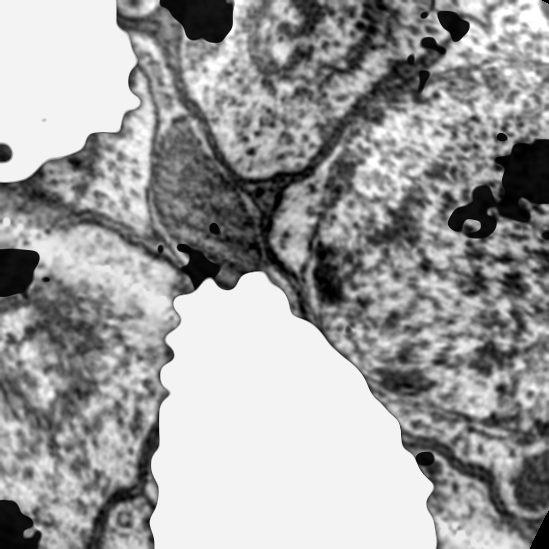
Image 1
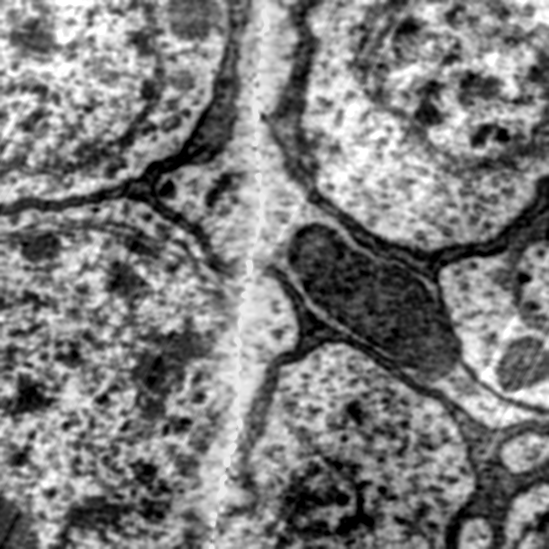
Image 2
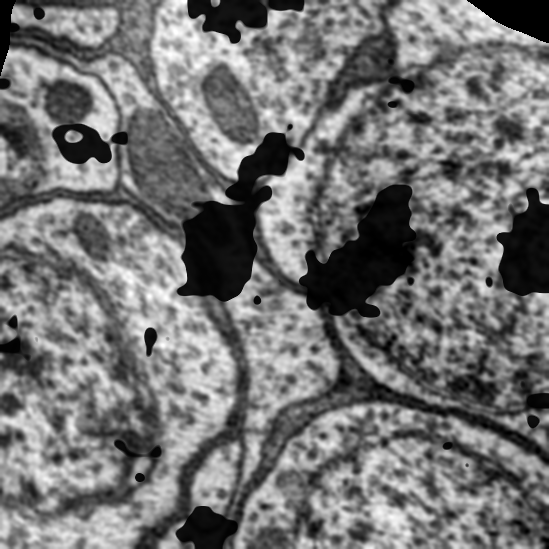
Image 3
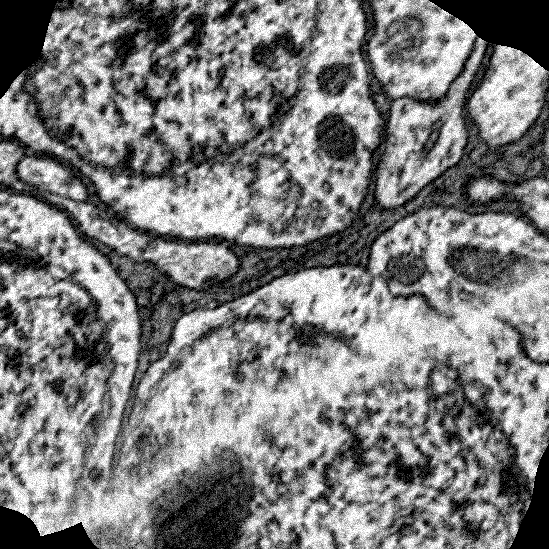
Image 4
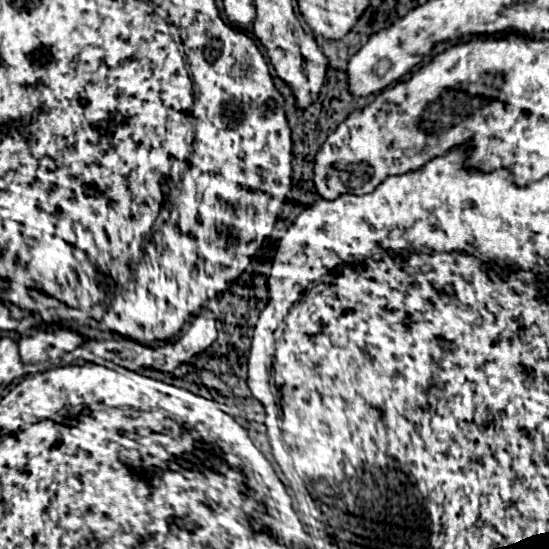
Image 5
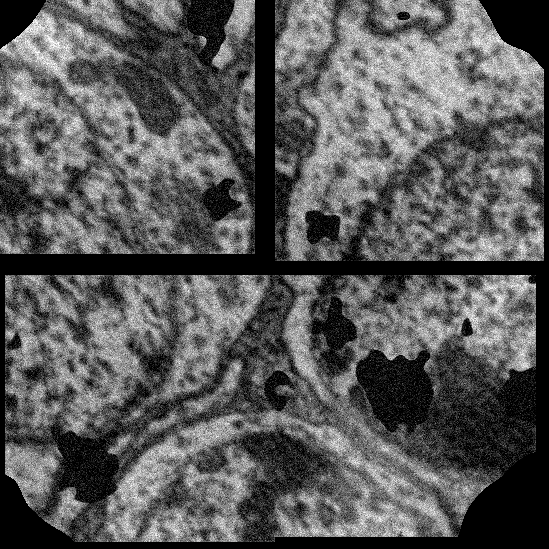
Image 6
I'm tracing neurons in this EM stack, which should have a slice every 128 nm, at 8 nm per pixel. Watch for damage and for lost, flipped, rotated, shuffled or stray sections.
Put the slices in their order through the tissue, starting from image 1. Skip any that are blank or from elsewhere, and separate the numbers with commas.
1, 2, 3, 4, 5, 6

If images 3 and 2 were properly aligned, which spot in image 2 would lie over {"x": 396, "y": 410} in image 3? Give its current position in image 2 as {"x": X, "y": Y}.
{"x": 116, "y": 189}

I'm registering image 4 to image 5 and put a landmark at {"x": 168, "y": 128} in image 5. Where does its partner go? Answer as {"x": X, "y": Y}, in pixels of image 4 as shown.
{"x": 271, "y": 103}

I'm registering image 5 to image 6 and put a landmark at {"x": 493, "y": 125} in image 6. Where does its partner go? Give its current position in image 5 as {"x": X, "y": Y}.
{"x": 524, "y": 269}

